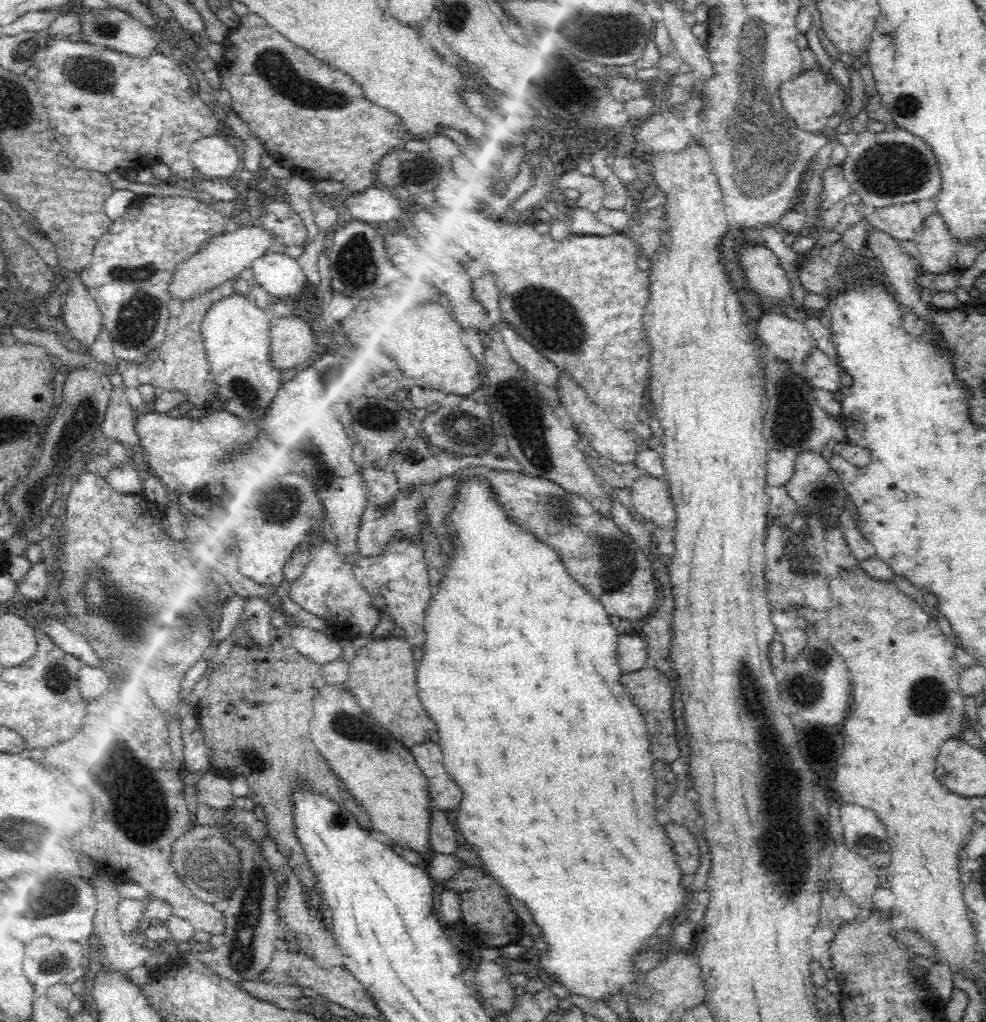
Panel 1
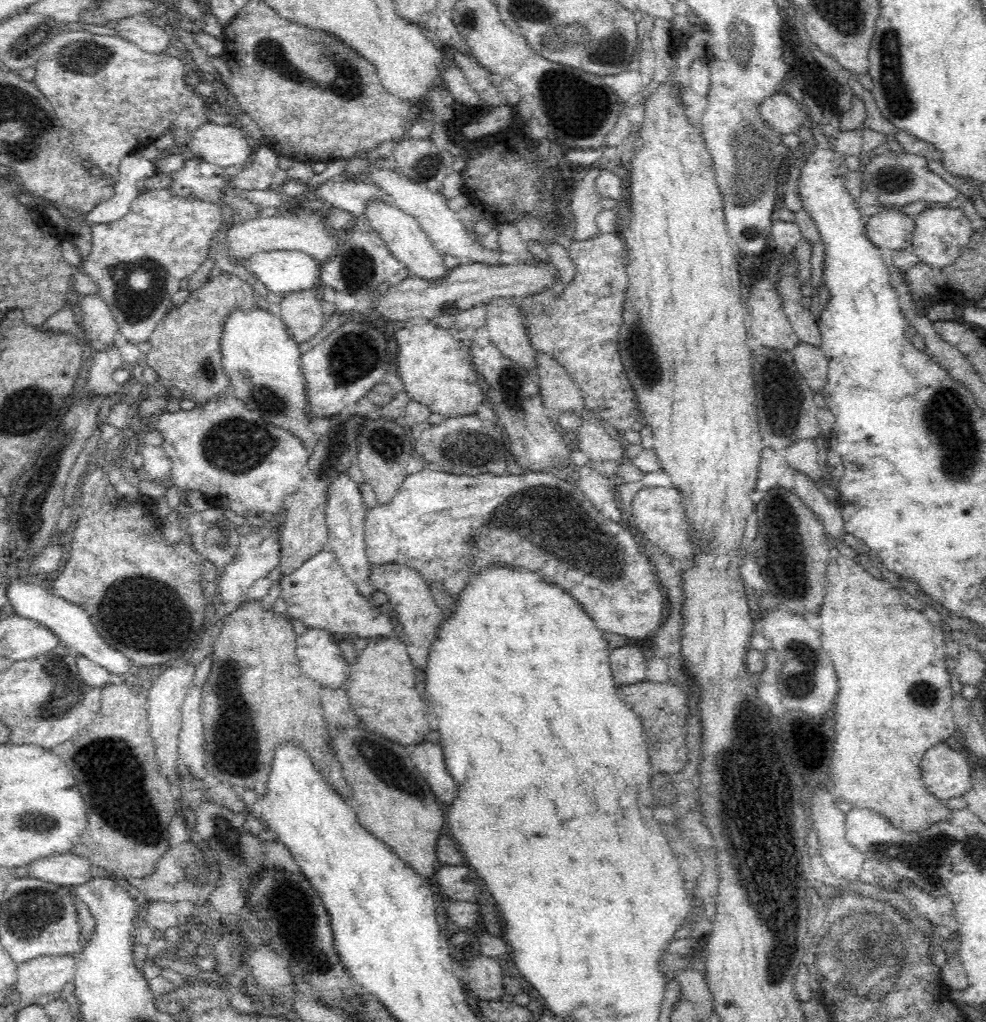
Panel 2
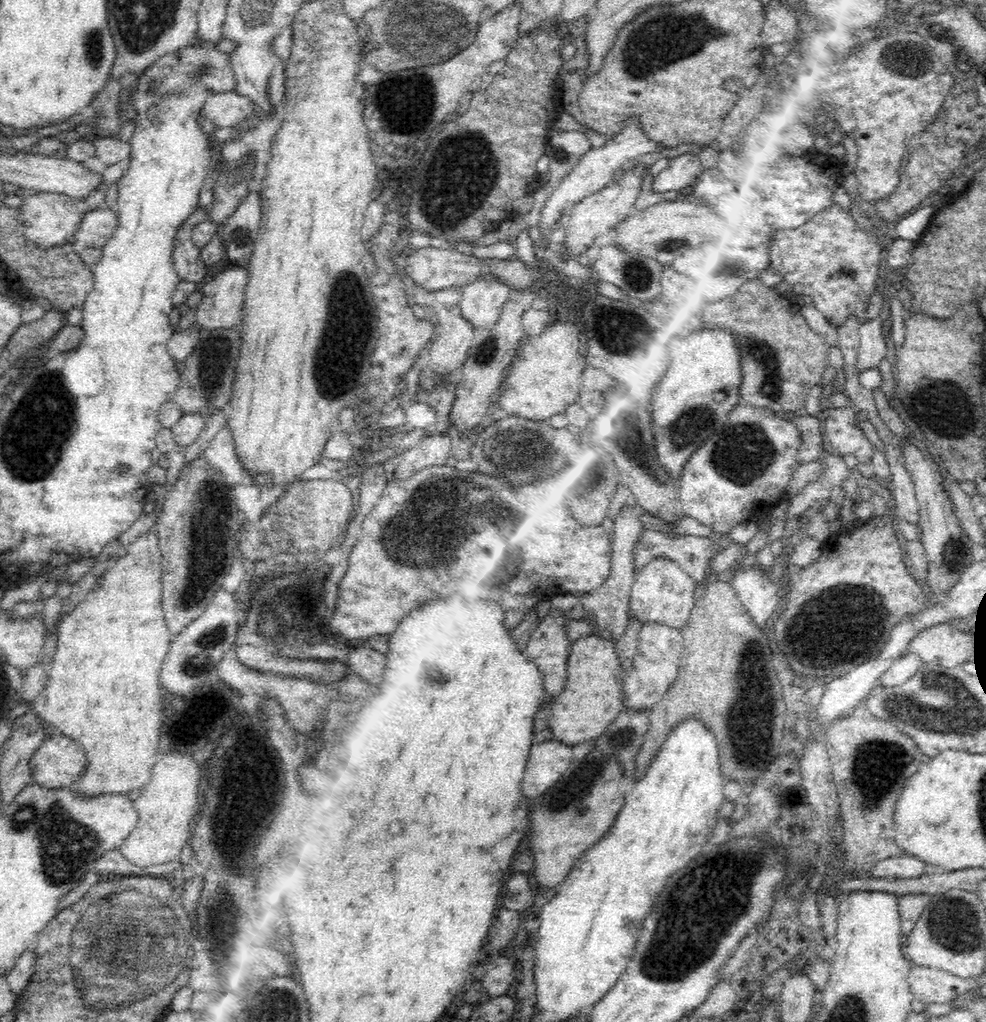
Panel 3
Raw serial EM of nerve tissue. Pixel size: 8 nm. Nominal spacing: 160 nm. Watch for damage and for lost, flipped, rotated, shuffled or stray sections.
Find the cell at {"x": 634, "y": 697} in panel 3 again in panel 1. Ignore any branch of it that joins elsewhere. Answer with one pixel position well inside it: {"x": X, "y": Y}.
{"x": 321, "y": 649}

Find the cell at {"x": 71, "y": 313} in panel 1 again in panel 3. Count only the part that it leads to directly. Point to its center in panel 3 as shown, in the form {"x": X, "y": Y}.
{"x": 872, "y": 348}

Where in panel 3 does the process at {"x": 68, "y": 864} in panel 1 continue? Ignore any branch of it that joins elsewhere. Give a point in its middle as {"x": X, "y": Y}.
{"x": 903, "y": 866}

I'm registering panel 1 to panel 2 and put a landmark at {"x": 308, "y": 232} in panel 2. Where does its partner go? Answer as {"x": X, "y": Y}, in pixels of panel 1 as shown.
{"x": 303, "y": 240}

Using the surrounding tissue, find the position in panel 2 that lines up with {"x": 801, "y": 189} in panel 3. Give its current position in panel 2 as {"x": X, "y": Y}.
{"x": 180, "y": 183}

